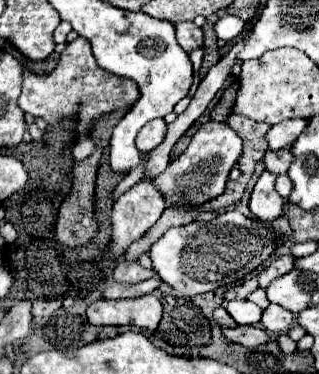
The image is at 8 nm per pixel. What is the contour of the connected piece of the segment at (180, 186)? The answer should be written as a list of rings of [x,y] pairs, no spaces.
[[[207,122],[191,138],[185,152],[169,162],[165,172],[155,178],[155,188],[163,192],[167,206],[199,208],[201,204],[223,194],[231,168],[237,164],[243,152],[243,140],[227,122]]]

